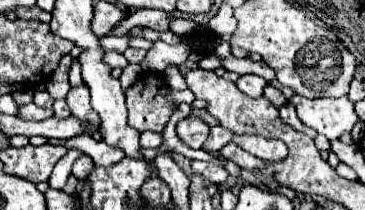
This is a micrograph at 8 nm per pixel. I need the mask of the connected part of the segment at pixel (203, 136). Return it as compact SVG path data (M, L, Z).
M189 116L177 124L177 134L191 148L201 148L209 136L209 126L201 118Z

